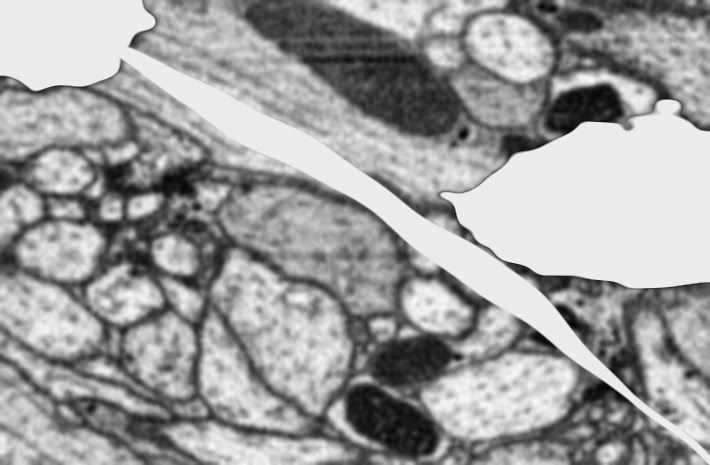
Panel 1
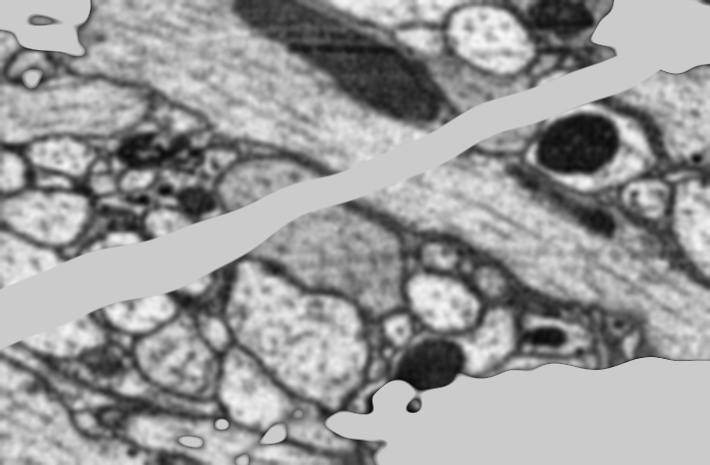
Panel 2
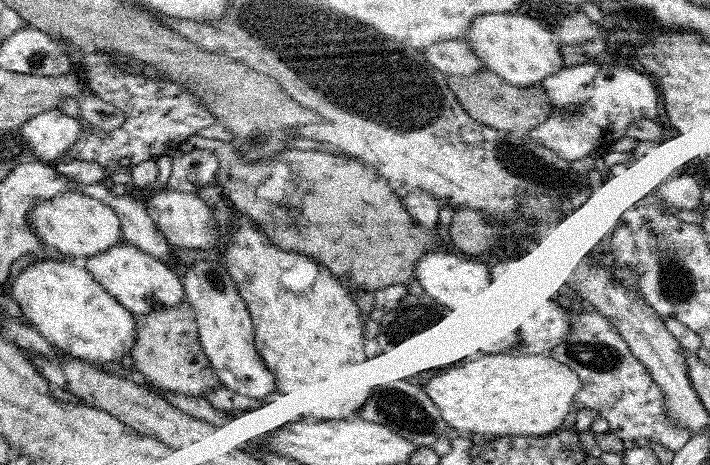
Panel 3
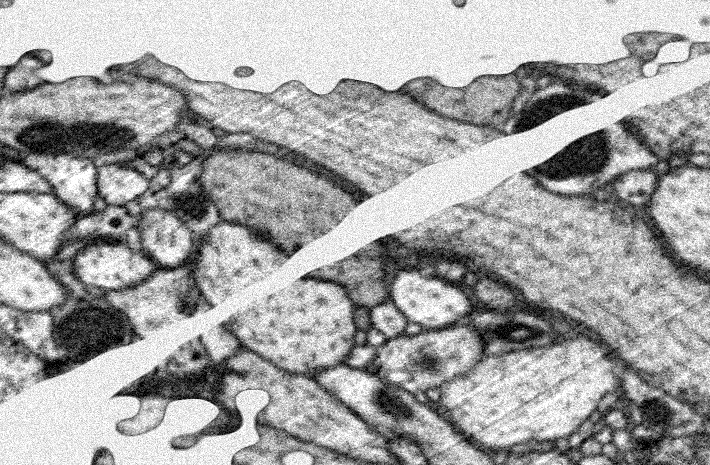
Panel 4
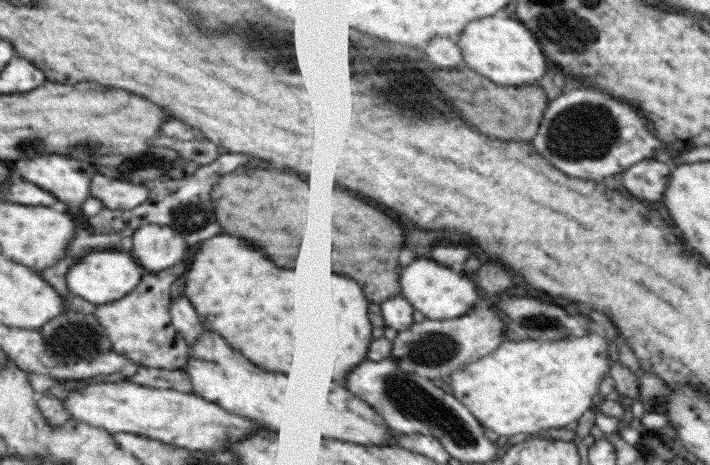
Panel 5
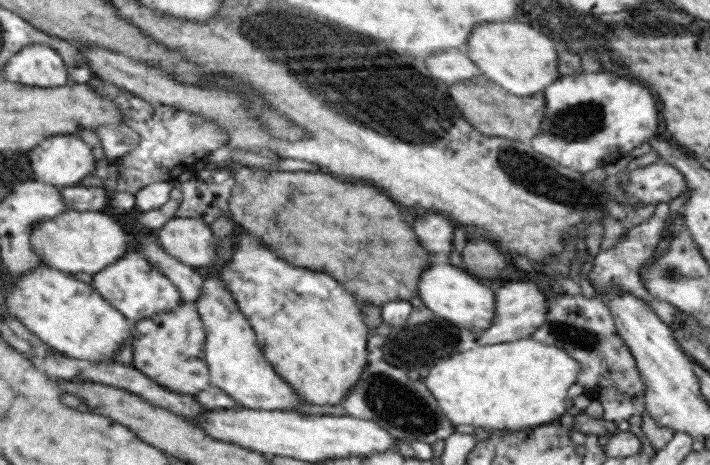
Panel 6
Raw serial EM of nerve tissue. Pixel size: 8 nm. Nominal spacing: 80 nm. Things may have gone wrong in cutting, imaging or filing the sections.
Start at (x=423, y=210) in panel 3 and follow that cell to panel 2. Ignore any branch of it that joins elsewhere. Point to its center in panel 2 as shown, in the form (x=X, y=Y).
(x=443, y=257)

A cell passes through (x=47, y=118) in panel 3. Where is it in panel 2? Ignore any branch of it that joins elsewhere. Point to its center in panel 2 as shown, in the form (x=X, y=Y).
(x=64, y=154)

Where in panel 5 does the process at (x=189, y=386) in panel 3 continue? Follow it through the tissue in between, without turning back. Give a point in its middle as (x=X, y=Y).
(x=140, y=327)

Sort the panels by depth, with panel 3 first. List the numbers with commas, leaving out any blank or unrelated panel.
3, 6, 1, 2, 5, 4

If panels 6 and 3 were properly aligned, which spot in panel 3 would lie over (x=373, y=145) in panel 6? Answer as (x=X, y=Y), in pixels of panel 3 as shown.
(x=363, y=128)

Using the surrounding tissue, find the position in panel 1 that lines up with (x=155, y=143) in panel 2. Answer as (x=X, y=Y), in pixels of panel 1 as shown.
(x=154, y=167)

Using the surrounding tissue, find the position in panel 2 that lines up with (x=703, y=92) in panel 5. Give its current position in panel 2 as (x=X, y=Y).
(x=703, y=108)

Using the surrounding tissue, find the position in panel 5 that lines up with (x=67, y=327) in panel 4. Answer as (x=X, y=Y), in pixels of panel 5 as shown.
(x=50, y=339)

